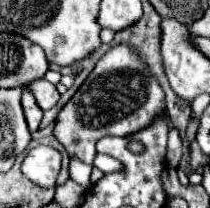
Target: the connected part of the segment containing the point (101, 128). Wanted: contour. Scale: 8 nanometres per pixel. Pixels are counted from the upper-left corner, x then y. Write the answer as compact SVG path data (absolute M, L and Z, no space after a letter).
M116 44L112 46L94 66L94 70L88 74L84 84L76 90L76 94L68 100L68 104L62 108L62 112L56 118L54 134L58 140L66 146L70 156L78 156L82 162L92 164L96 158L96 142L104 136L130 136L138 130L148 128L154 120L160 116L166 116L166 98L162 92L160 82L152 76L146 62L140 60L140 54L130 44Z

